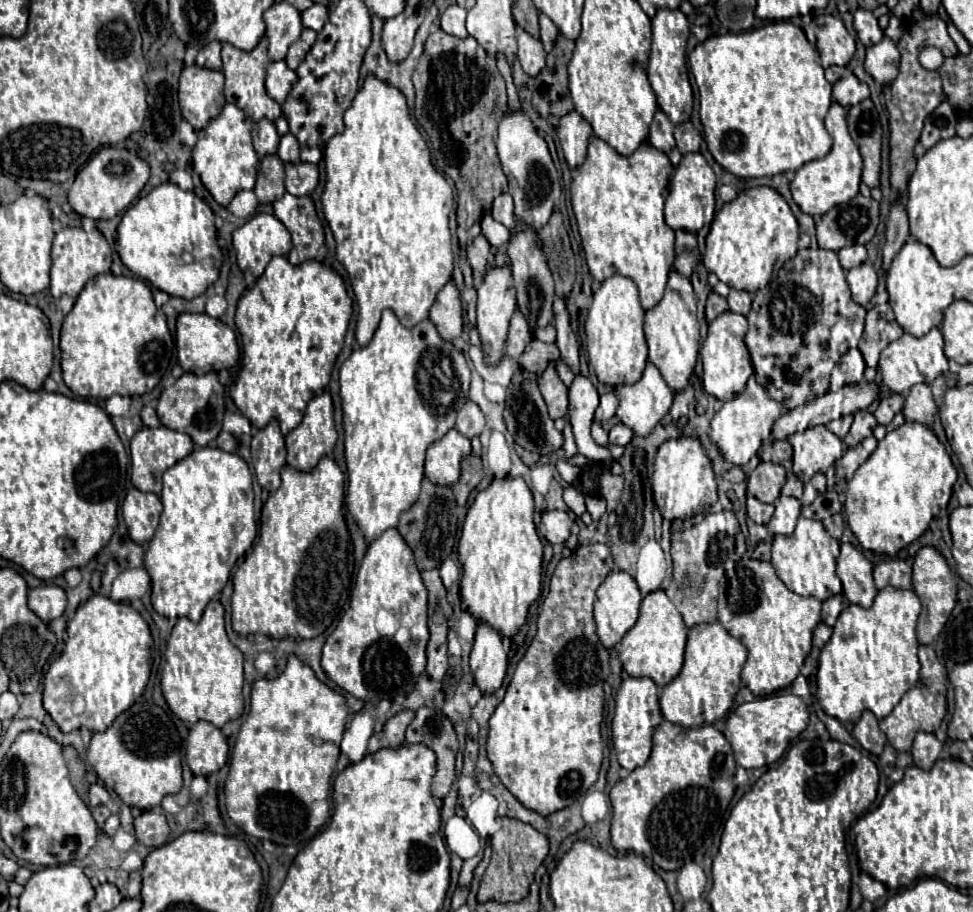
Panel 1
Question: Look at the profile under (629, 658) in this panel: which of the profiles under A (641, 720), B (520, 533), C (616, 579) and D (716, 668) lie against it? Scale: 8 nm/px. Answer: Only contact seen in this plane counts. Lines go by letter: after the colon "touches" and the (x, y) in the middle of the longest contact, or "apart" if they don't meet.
A: touches (645, 676)
B: apart
C: touches (632, 625)
D: touches (682, 663)

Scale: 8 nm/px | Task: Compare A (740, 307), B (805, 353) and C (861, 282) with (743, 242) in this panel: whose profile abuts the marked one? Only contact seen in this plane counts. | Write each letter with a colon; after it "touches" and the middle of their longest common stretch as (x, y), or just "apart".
A: touches (742, 290)
B: touches (785, 262)
C: apart

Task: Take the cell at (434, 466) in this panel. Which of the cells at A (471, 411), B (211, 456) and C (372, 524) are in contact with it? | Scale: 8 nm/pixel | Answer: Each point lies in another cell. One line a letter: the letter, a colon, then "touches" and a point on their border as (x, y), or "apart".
A: touches (462, 434)
B: apart
C: touches (430, 445)

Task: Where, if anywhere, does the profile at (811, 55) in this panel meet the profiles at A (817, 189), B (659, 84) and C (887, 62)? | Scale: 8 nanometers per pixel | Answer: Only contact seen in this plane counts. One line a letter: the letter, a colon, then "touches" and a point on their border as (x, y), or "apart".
A: touches (831, 141)
B: touches (687, 62)
C: apart

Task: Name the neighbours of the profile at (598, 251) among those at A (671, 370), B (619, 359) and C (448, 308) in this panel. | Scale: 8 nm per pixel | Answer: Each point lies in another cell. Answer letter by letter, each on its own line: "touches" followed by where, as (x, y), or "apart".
A: touches (663, 292)
B: touches (632, 280)
C: apart

